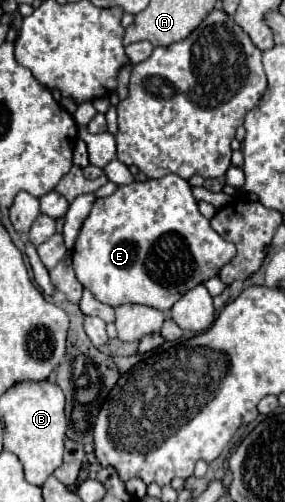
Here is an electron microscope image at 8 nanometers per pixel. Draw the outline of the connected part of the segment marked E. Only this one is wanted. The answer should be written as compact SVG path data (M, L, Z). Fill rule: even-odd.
M165 175L145 183L121 185L109 197L97 199L73 249L73 269L79 283L89 289L101 303L119 307L125 303L141 303L159 311L169 311L175 301L195 285L215 277L223 265L235 257L235 245L215 233L191 195L191 185L177 177Z

